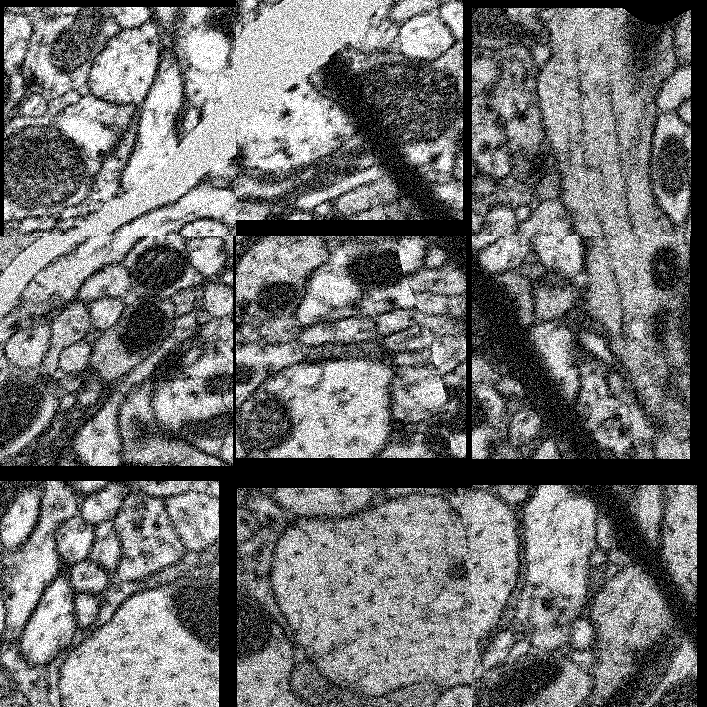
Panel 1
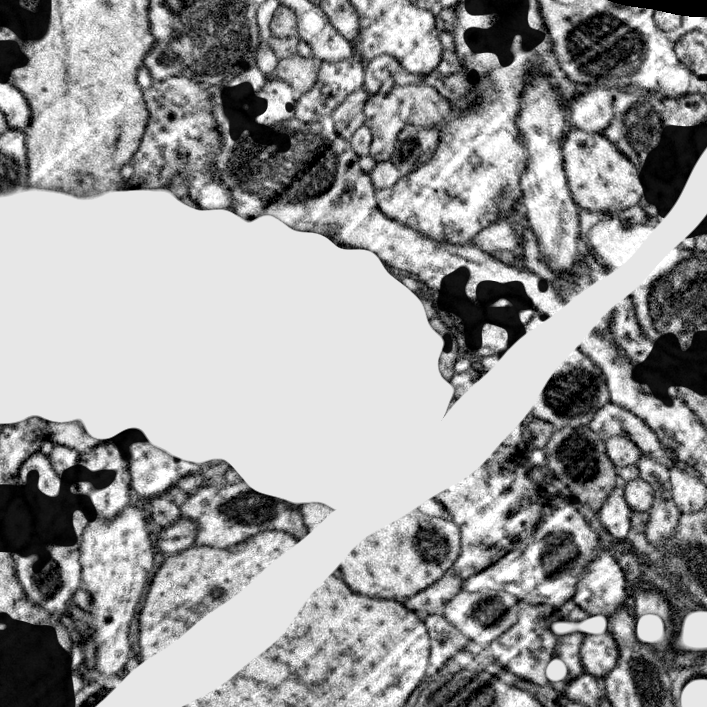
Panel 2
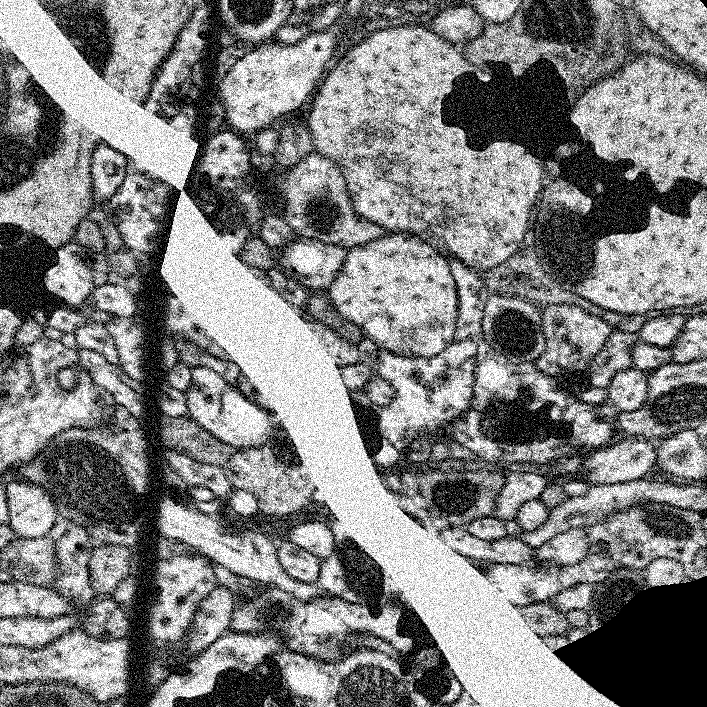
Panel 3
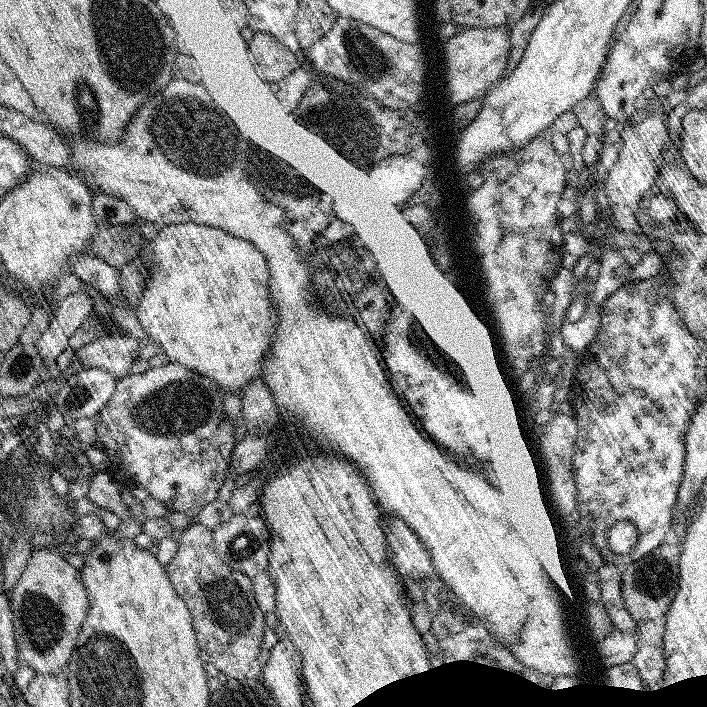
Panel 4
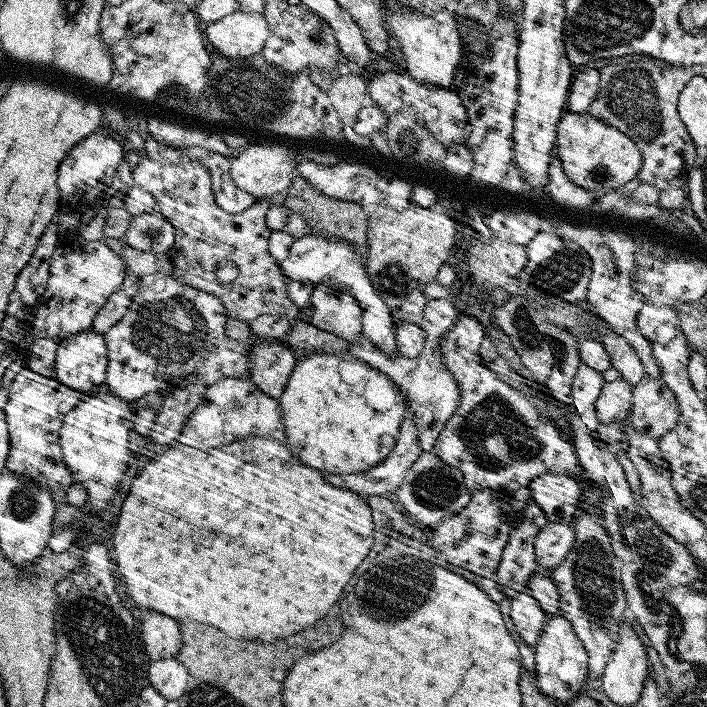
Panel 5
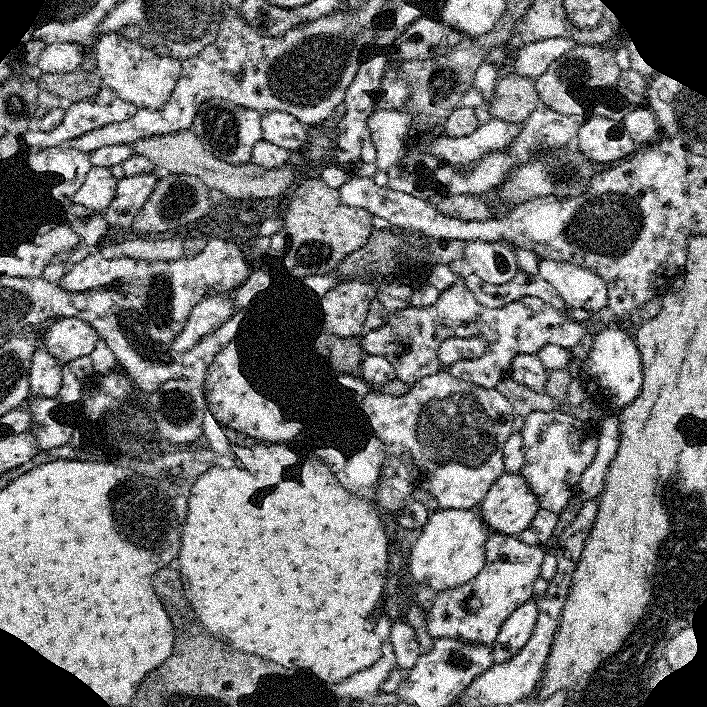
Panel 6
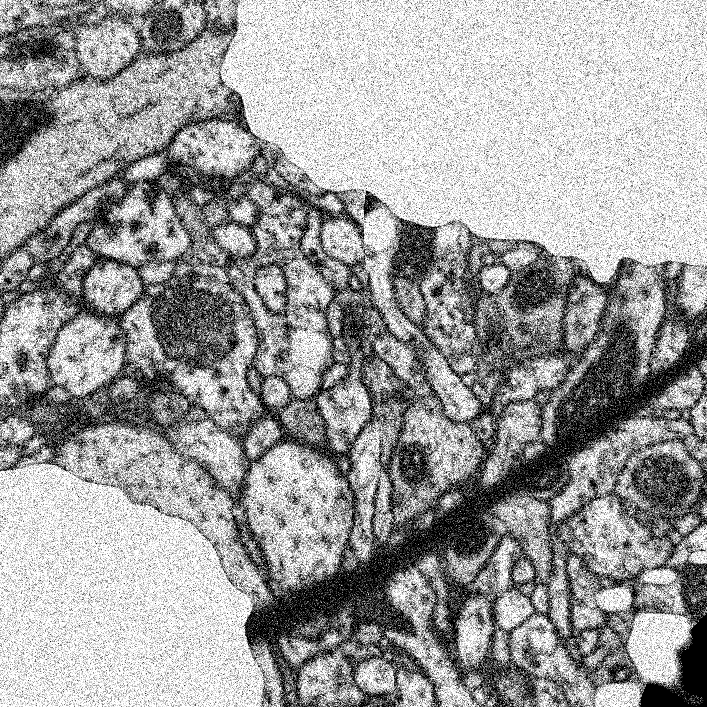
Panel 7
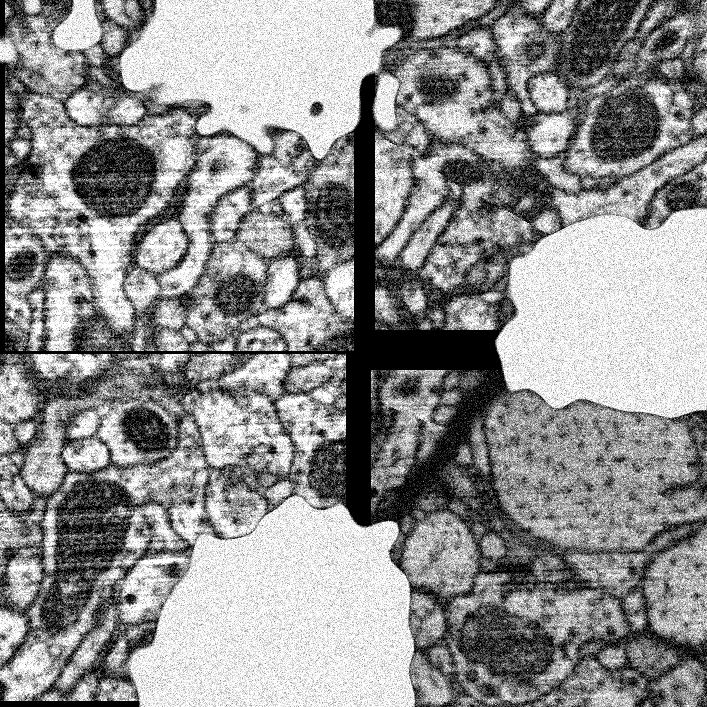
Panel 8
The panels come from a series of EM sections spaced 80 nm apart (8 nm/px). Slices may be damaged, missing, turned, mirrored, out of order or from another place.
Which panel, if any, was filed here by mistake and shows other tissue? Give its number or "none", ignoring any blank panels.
4

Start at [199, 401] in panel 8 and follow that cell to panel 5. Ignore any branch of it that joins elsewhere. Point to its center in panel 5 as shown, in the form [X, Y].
[666, 283]

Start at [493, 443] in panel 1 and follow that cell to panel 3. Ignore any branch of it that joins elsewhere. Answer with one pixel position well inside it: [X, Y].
[318, 206]

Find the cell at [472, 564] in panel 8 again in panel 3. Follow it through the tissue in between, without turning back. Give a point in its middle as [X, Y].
[274, 79]

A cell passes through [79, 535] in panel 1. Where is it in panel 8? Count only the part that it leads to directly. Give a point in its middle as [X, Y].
[548, 92]

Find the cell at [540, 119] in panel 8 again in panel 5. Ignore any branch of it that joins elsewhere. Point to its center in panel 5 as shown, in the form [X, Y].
[558, 496]

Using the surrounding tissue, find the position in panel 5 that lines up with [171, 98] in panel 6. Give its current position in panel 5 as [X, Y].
[622, 278]

